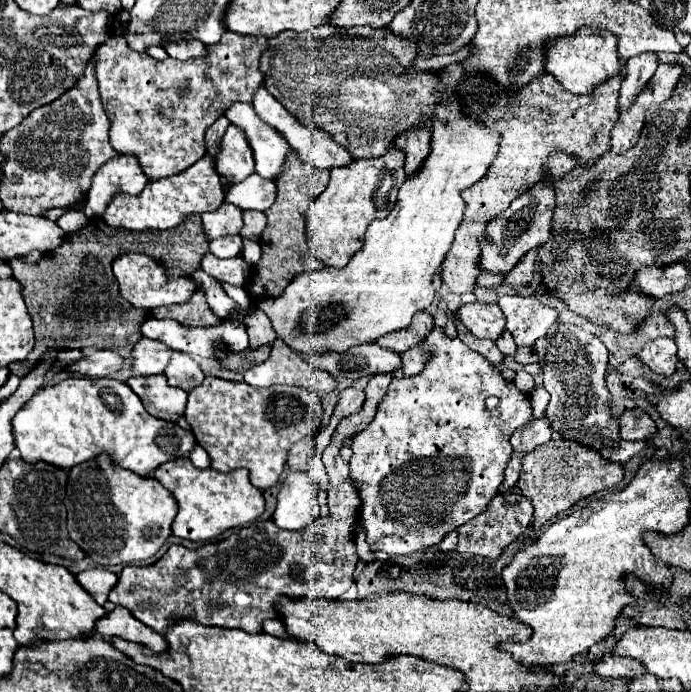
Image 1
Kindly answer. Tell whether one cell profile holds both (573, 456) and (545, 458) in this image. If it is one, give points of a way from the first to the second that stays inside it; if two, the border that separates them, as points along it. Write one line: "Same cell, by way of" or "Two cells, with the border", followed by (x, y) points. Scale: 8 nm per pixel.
Same cell, by way of (558, 453)

